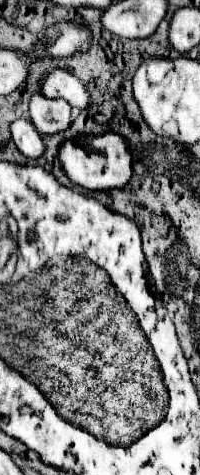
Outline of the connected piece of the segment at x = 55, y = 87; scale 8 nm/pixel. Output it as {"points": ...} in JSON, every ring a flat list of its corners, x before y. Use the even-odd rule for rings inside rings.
{"points":[[53,69,43,77,41,93,47,97,65,99,75,111,83,111,91,105,91,93,87,91,87,87,75,75,63,69]]}

